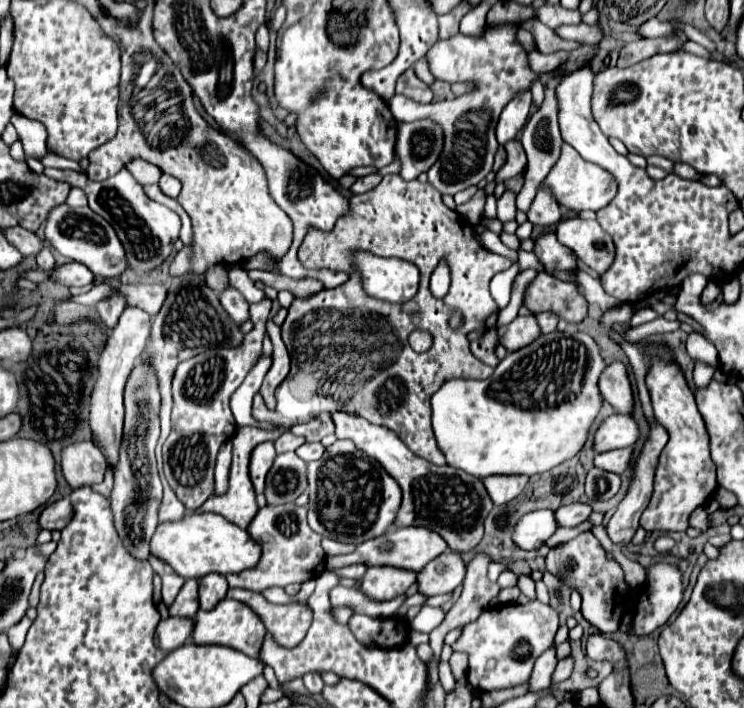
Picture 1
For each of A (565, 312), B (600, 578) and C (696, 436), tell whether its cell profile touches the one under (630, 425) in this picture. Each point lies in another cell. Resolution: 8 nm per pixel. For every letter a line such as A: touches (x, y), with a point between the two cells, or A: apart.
A: apart
B: apart
C: apart

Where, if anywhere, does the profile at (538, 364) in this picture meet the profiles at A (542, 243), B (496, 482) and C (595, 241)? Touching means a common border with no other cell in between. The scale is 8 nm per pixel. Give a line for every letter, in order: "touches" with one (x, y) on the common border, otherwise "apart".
A: apart
B: touches (506, 474)
C: apart

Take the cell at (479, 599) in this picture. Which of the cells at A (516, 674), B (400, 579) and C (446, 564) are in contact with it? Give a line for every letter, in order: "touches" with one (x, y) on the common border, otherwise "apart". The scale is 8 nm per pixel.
A: touches (477, 617)
B: apart
C: touches (464, 575)

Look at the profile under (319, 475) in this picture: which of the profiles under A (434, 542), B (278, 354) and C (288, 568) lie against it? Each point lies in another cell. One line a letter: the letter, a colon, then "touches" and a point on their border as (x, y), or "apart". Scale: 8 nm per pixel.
A: touches (375, 536)
B: apart
C: touches (309, 525)

